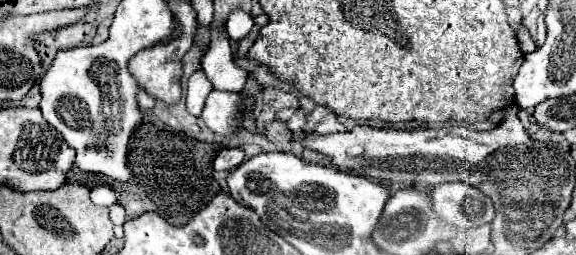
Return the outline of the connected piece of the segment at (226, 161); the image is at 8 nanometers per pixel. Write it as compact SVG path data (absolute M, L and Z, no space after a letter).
M221 149L219 151L219 155L215 157L215 161L213 161L213 169L215 171L231 171L231 169L235 169L241 161L245 159L245 155L243 155L243 151L241 149Z

